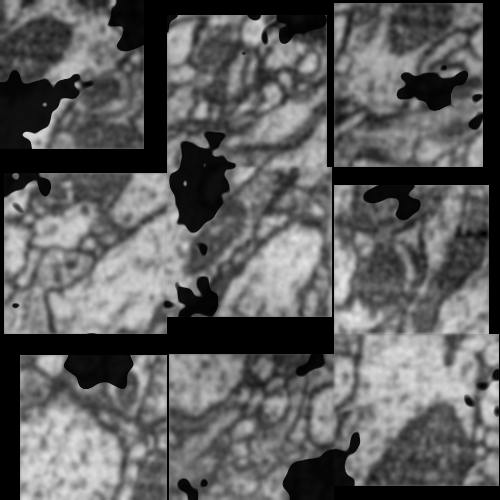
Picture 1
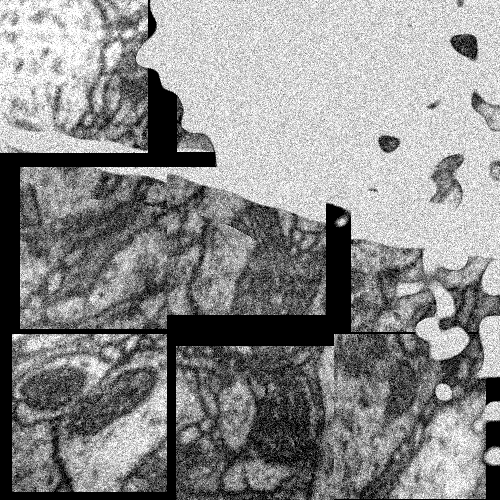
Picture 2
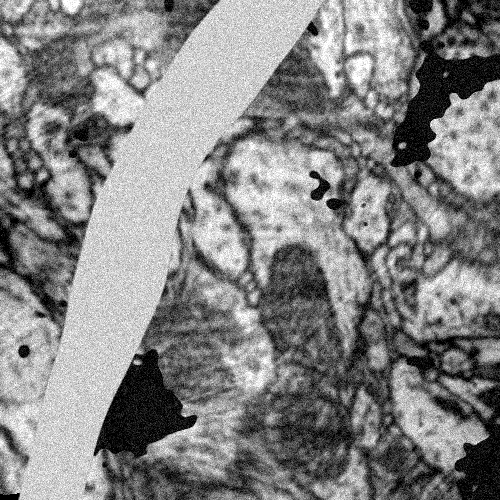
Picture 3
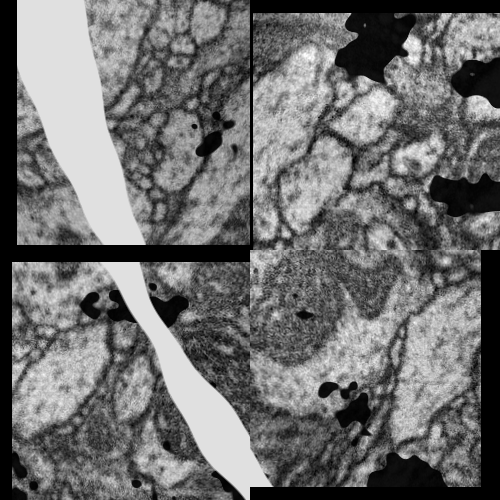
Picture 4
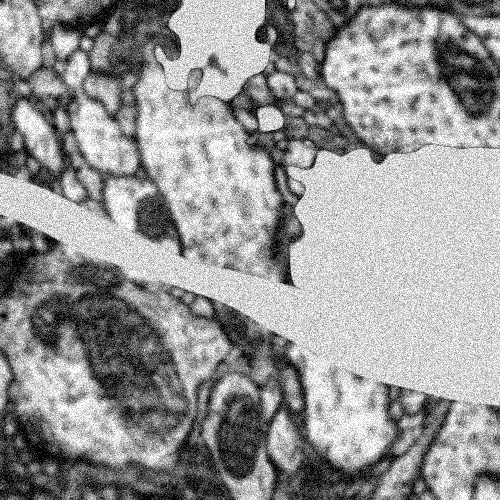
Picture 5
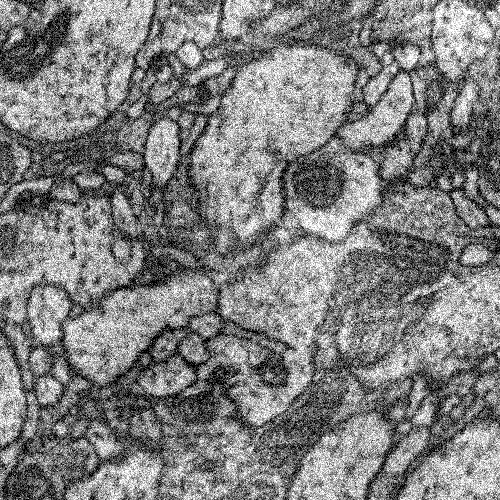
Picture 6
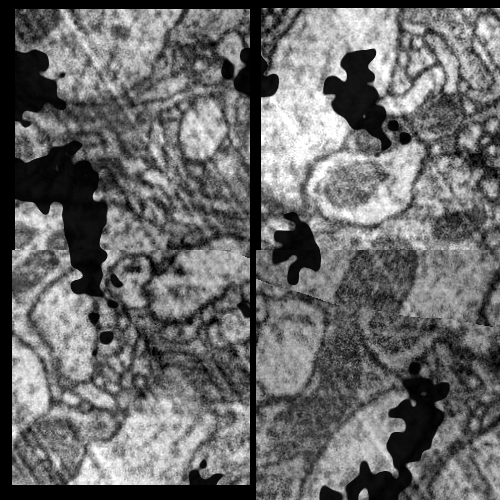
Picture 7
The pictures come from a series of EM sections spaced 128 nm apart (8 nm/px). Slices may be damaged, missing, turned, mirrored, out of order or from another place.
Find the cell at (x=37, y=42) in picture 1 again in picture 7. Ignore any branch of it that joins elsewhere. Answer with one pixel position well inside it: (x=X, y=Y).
(x=223, y=258)

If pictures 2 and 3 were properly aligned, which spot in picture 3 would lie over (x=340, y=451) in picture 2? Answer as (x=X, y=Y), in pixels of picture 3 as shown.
(x=180, y=444)

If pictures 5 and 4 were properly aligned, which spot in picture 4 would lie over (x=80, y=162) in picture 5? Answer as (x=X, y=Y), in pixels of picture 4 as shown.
(x=397, y=134)

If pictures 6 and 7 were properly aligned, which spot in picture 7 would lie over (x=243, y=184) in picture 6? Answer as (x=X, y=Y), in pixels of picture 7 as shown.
(x=279, y=185)

